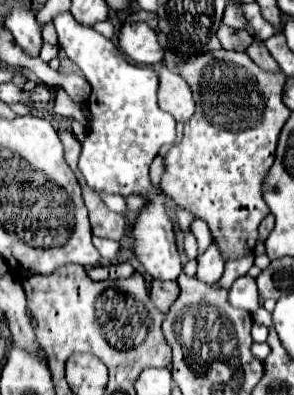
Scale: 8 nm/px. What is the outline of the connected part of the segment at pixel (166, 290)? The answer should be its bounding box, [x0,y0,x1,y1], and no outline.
[151,280,179,312]

